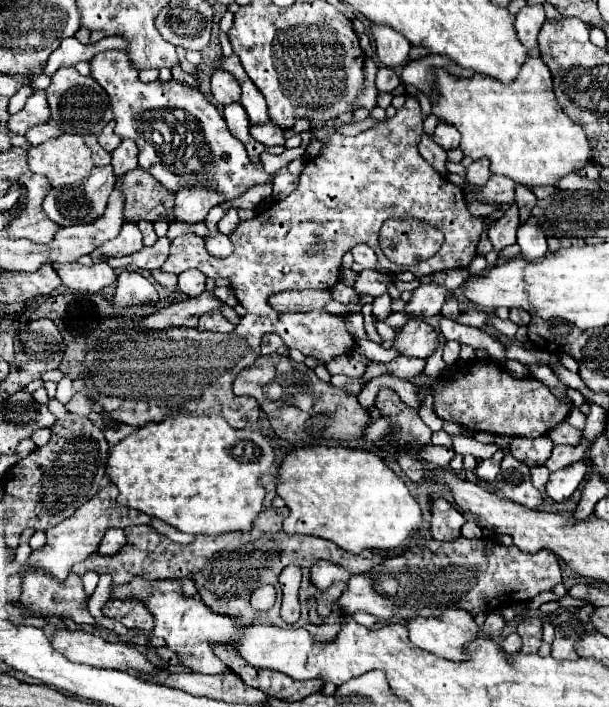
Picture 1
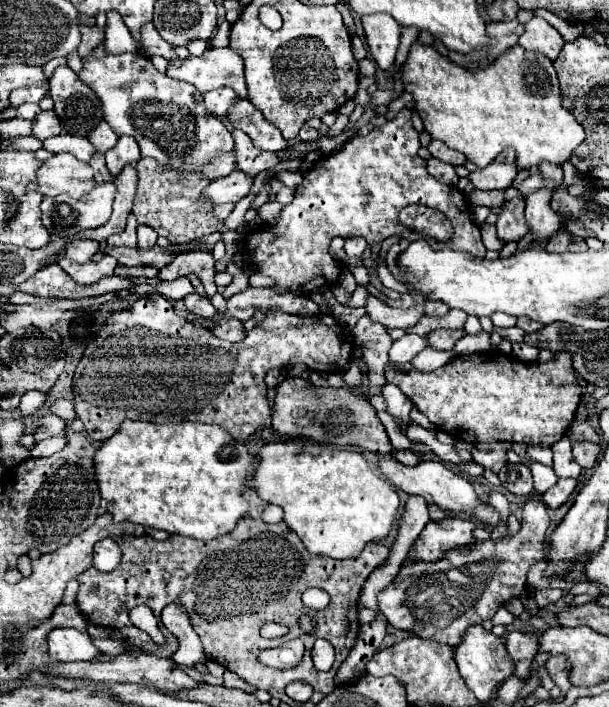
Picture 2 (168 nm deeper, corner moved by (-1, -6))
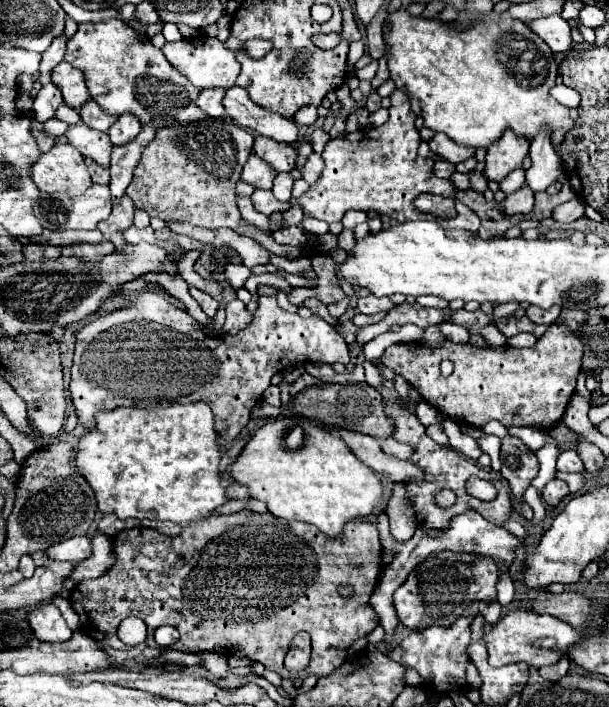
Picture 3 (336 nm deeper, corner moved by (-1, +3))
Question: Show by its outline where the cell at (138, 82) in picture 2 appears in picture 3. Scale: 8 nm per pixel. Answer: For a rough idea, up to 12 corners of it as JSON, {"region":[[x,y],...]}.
{"region":[[79,24],[65,60],[111,116],[155,130],[211,120],[149,38]]}

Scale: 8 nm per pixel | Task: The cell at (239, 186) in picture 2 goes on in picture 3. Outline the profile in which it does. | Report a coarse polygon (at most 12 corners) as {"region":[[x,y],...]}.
{"region":[[251,154],[241,180],[255,188],[273,186],[273,168]]}

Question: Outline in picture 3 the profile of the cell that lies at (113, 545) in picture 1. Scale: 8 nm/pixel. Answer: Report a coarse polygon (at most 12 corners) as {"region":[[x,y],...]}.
{"region":[[73,536],[47,550],[53,560],[83,562],[93,552],[91,538]]}

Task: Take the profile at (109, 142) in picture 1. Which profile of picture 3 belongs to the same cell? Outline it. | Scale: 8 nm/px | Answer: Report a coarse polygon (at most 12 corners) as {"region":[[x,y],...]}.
{"region":[[95,100],[79,110],[85,126],[107,132],[117,120]]}

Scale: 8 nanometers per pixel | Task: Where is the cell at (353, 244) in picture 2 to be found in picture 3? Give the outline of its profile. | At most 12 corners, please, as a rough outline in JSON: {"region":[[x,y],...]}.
{"region":[[349,210],[343,216],[343,228],[353,230],[357,224],[367,222],[367,214]]}

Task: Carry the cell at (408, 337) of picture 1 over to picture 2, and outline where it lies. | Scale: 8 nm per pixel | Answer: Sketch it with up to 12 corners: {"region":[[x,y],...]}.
{"region":[[437,329],[429,333],[435,349],[453,349],[467,335],[465,329]]}

